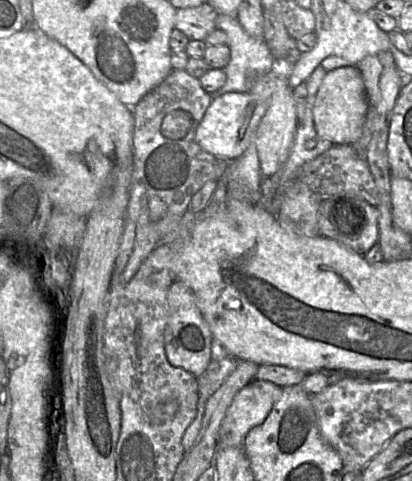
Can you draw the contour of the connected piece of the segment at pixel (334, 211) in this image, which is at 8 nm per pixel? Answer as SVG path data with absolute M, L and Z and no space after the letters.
M355 197L322 199L318 226L320 236L344 245L349 250L363 256L379 239L379 213L375 206Z

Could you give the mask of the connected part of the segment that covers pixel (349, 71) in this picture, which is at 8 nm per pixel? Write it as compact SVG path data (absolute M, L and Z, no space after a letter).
M357 65L340 66L326 73L318 88L314 108L313 120L317 135L328 140L332 145L353 144L363 132L368 103L362 75Z

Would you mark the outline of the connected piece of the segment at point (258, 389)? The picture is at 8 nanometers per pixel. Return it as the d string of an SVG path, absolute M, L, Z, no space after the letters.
M253 379L239 390L228 406L219 430L219 445L243 447L247 433L264 422L283 388Z

